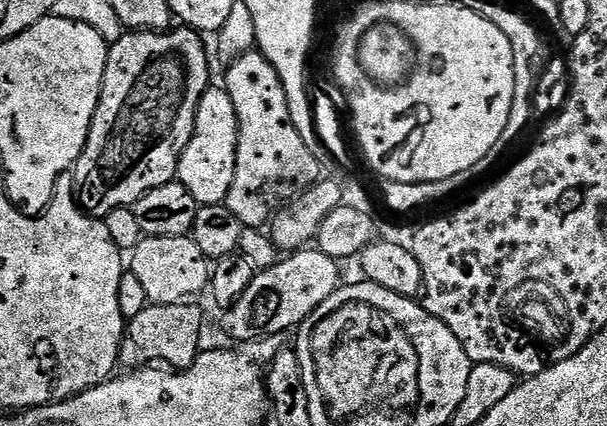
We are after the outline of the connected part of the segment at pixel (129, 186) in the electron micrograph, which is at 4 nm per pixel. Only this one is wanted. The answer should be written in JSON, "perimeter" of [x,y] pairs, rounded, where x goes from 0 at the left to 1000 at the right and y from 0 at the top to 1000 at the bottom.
{"perimeter":[[[287,61],[272,75],[214,70],[180,106],[161,256],[138,352],[119,397],[125,467],[143,507],[171,512],[185,493],[216,486],[257,437],[288,430],[297,371],[320,312],[329,230],[349,197],[346,141],[333,94],[318,66]]]}

